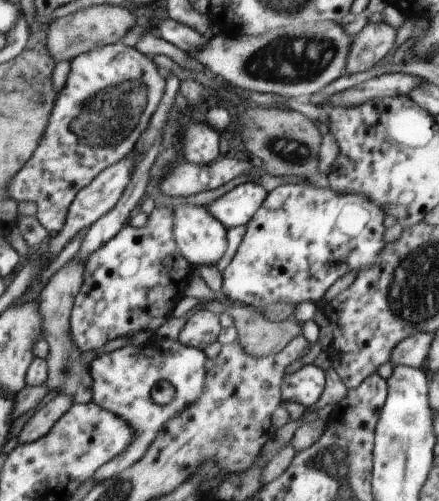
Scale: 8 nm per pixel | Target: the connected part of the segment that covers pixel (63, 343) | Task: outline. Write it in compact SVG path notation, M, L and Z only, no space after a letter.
M77 255L74 256L51 276L37 298L38 310L42 316L42 335L47 340L50 350L48 358L45 358L48 366L45 385L48 386L48 391L56 390L60 394L68 394L74 403L92 401L94 389L94 377L89 371L89 365L80 362L83 352L78 350L78 346L72 344L72 336L70 336L70 314L76 295L82 286L84 267L85 263L78 260Z

